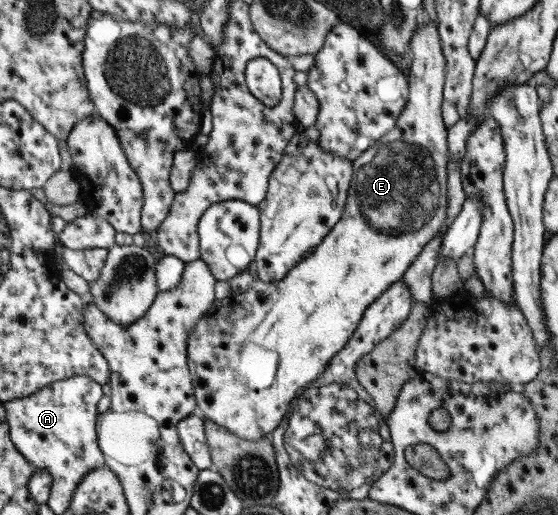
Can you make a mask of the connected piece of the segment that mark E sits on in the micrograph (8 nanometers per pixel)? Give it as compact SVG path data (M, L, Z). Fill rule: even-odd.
M427 21L416 27L410 44L408 45L413 59L409 69L408 95L401 113L397 116L395 125L382 135L372 147L368 147L361 155L358 155L352 163L352 176L349 180L348 192L343 211L338 222L329 229L324 238L309 251L309 254L299 260L279 281L263 283L261 280L253 281L249 289L241 294L230 294L221 300L211 303L208 311L193 325L186 339L186 365L190 373L193 386L193 395L196 403L196 412L205 420L215 423L217 427L229 431L229 434L237 438L249 441L269 437L273 429L277 428L281 418L288 414L291 401L300 394L301 389L319 377L325 371L325 367L337 351L345 345L347 338L356 331L357 325L364 315L365 309L377 299L385 290L389 289L405 273L405 270L415 261L421 253L423 246L433 239L443 227L448 199L446 196L446 161L448 160L448 149L446 142L446 125L441 115L442 90L445 79L445 60L441 53L440 37L437 33L436 24Z

